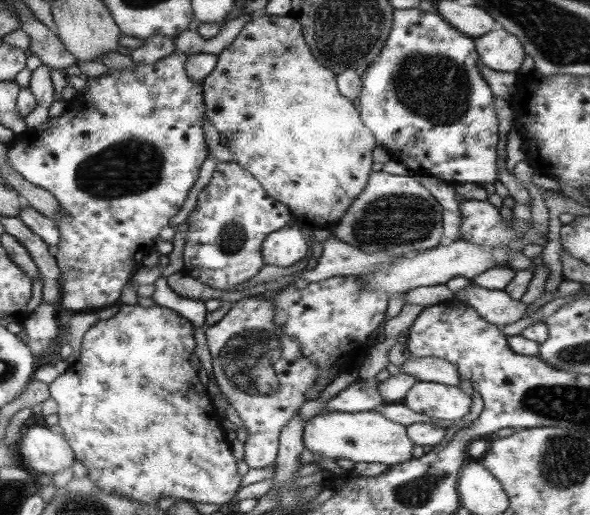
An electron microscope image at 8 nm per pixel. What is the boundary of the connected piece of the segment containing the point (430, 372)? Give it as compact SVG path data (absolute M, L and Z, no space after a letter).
M408 356L399 368L399 372L413 376L417 381L434 382L447 386L456 386L460 382L455 365L439 357L421 356L421 358Z

